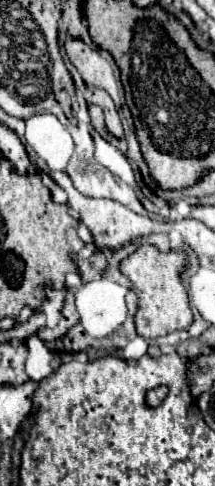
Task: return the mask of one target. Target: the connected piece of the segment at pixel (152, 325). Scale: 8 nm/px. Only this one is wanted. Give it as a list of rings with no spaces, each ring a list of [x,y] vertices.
[[[140,245],[134,255],[122,261],[120,271],[130,277],[136,287],[136,295],[140,299],[136,313],[136,329],[142,337],[160,337],[170,331],[186,329],[192,323],[192,311],[188,305],[188,293],[180,283],[180,271],[186,265],[186,257],[182,253],[160,253],[152,245]]]

